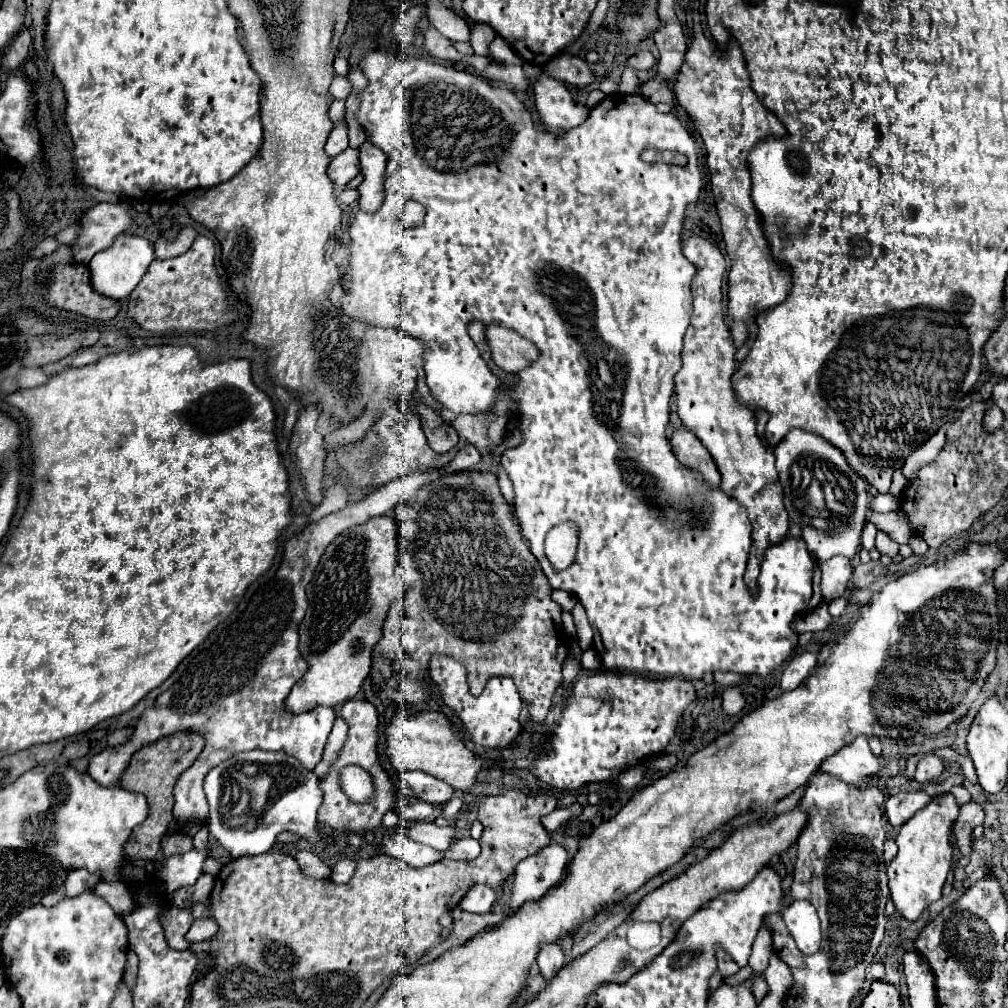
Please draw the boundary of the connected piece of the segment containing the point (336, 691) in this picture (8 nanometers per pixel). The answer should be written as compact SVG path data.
M377 516L365 524L353 526L343 534L339 534L327 546L327 552L321 556L315 576L307 588L309 608L299 626L299 650L303 658L309 662L309 670L293 686L285 702L289 712L301 714L313 710L315 706L337 708L359 692L361 682L369 674L371 652L375 642L381 638L381 626L387 618L389 606L403 594L401 584L405 582L397 576L397 562L399 562L399 532L397 532L397 520L391 516Z

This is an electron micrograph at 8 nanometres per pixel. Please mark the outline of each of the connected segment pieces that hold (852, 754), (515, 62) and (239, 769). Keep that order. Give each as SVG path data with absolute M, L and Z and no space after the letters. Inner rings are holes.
M857 736L855 742L827 758L827 762L821 764L821 770L847 782L849 786L861 786L879 772L879 756L871 752L867 736Z
M495 36L495 40L489 44L489 58L497 64L507 64L507 66L523 66L525 62L511 50L511 46L507 46L507 42L503 42L503 38Z
M239 752L207 772L203 788L209 802L207 828L231 858L257 856L271 850L281 832L293 832L315 846L325 846L325 838L317 828L317 810L323 802L319 778L285 752ZM235 786L241 792L237 802L233 800ZM273 786L275 798L269 796Z

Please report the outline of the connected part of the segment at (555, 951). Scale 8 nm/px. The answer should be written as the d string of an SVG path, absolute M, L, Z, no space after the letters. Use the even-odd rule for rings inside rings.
M545 944L537 956L537 964L539 964L541 976L549 982L549 978L553 978L565 966L565 956L559 944Z

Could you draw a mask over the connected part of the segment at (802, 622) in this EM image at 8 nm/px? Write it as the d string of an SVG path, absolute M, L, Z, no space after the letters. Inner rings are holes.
M823 602L819 608L803 614L795 620L795 632L825 632L831 626L831 614L827 610L827 602Z

